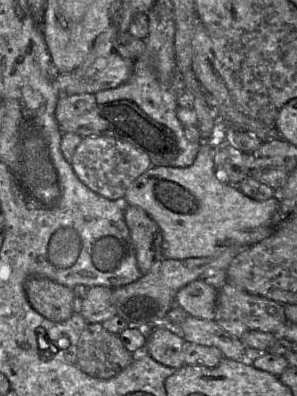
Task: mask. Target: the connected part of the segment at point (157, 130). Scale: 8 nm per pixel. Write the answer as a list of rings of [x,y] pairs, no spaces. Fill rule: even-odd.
[[[118,100],[106,104],[98,104],[88,113],[76,118],[72,122],[58,123],[59,129],[63,133],[72,132],[80,135],[82,138],[88,136],[105,136],[127,142],[148,155],[154,166],[172,167],[173,161],[179,152],[178,141],[175,134],[167,127],[157,123],[147,116],[135,103],[130,100]]]

